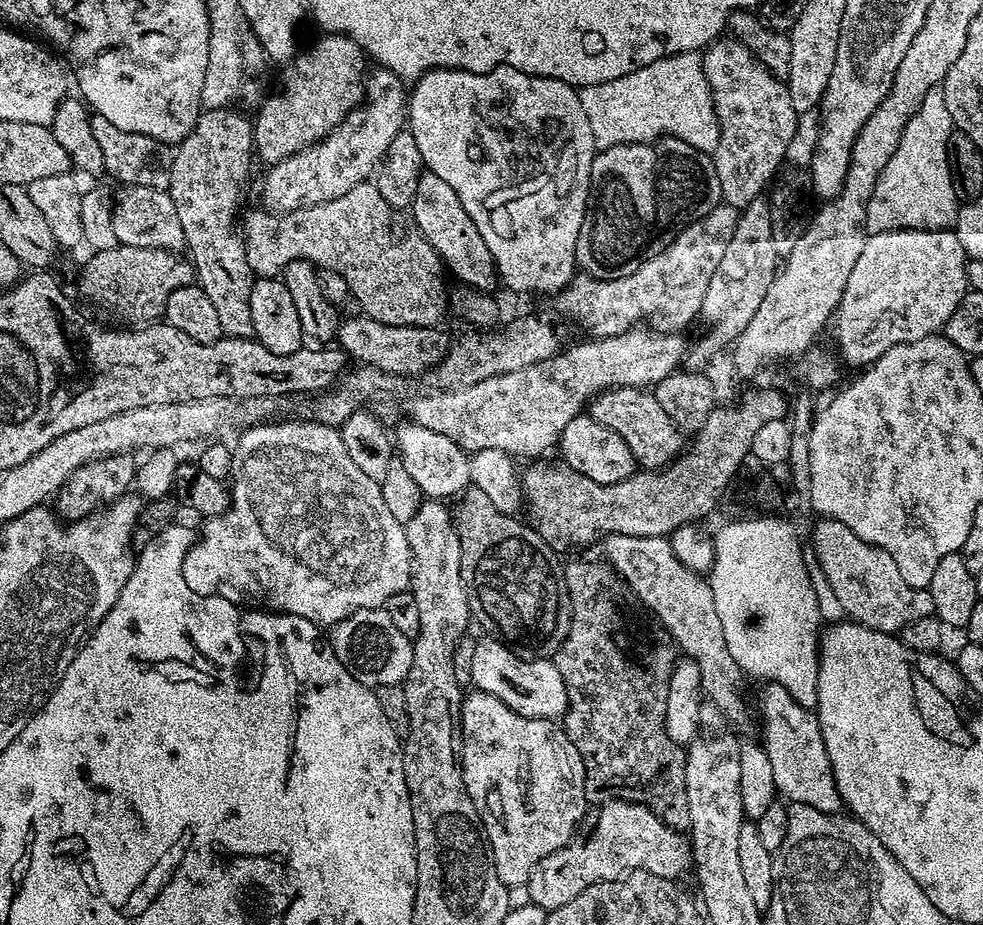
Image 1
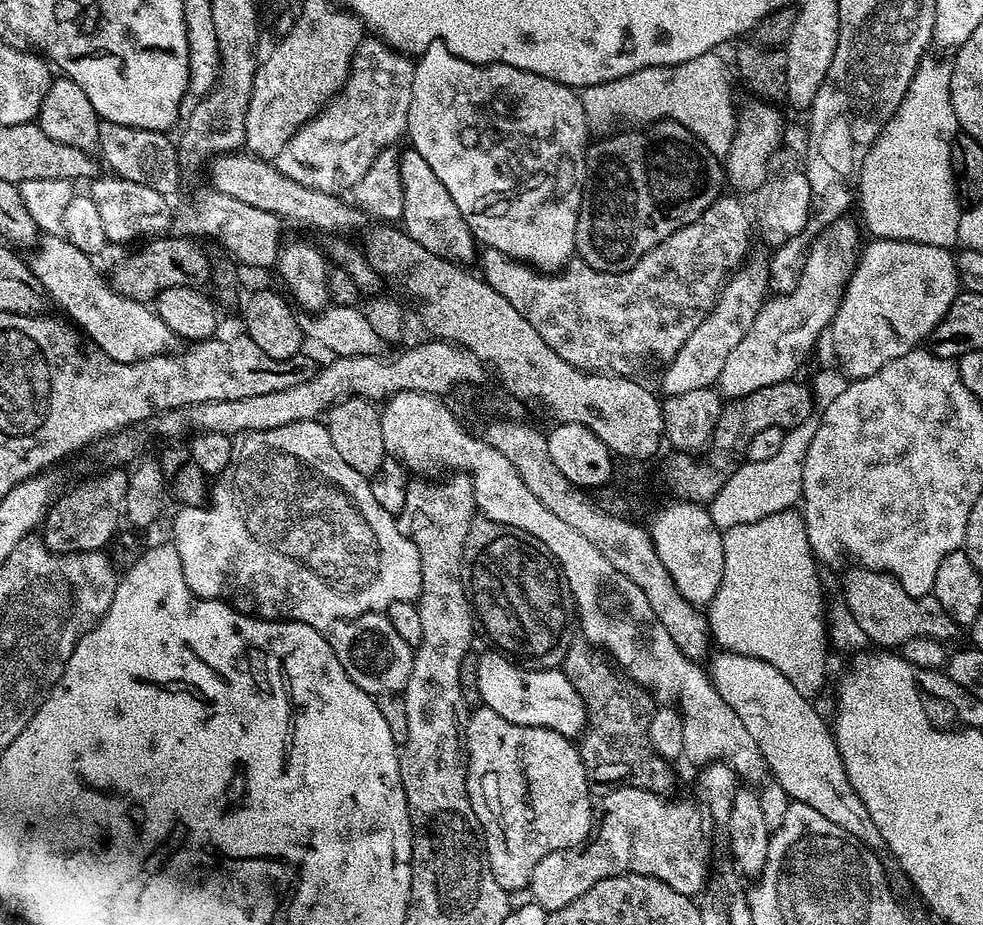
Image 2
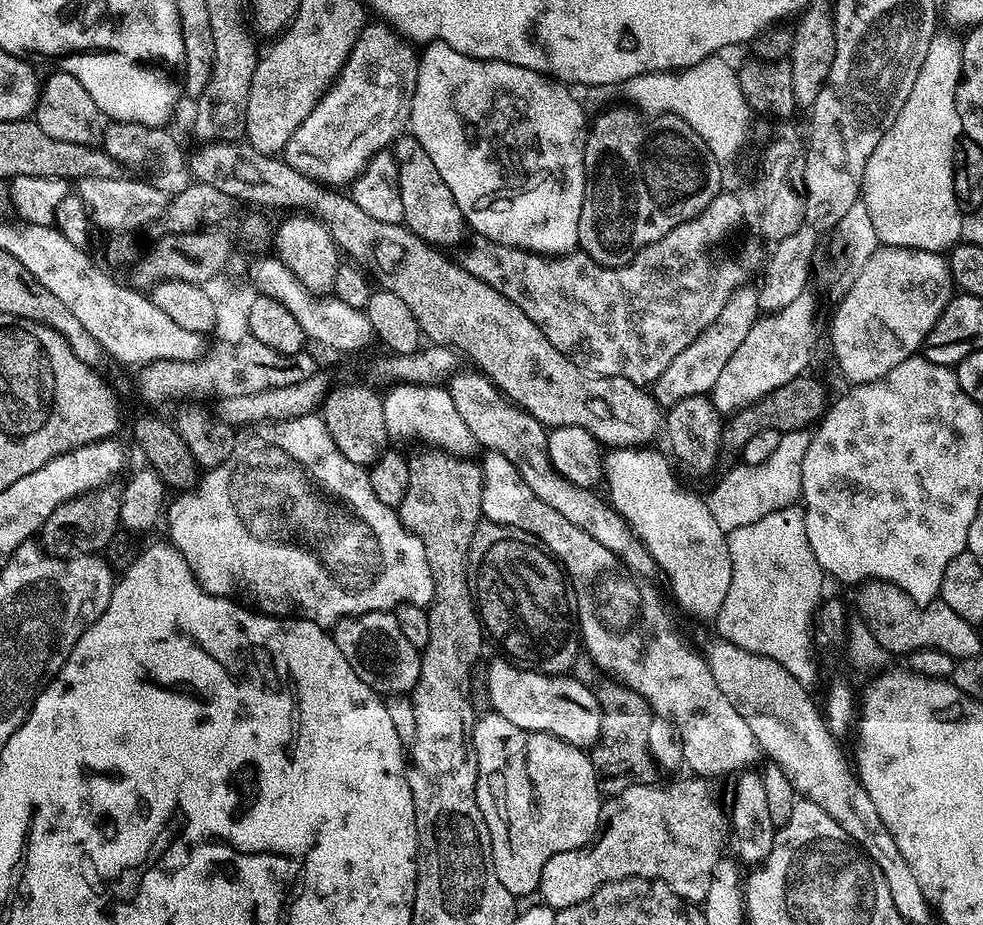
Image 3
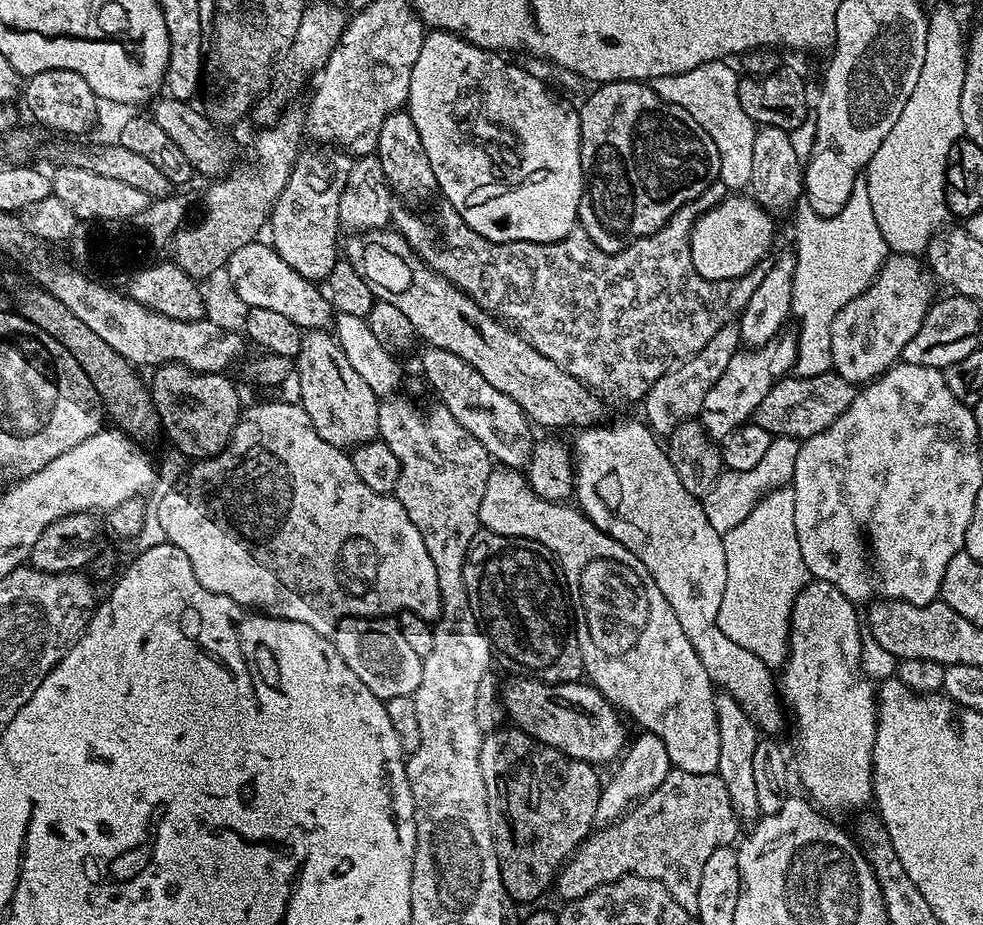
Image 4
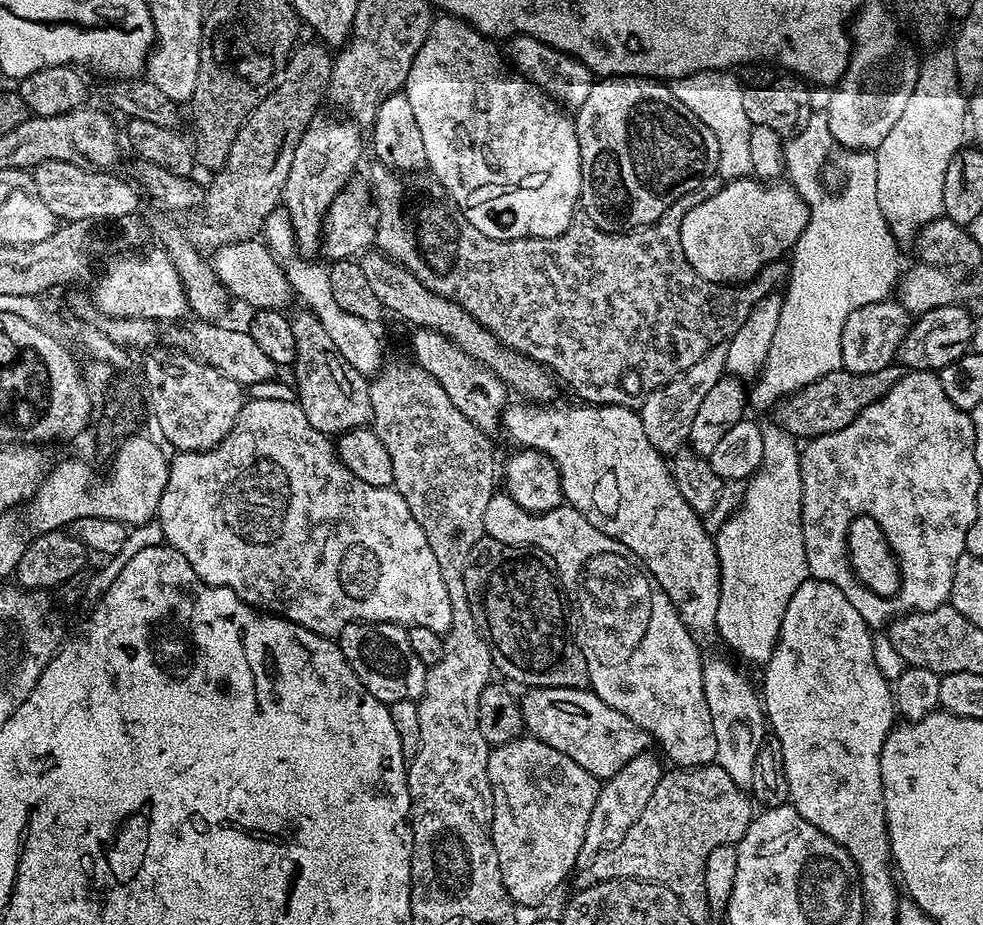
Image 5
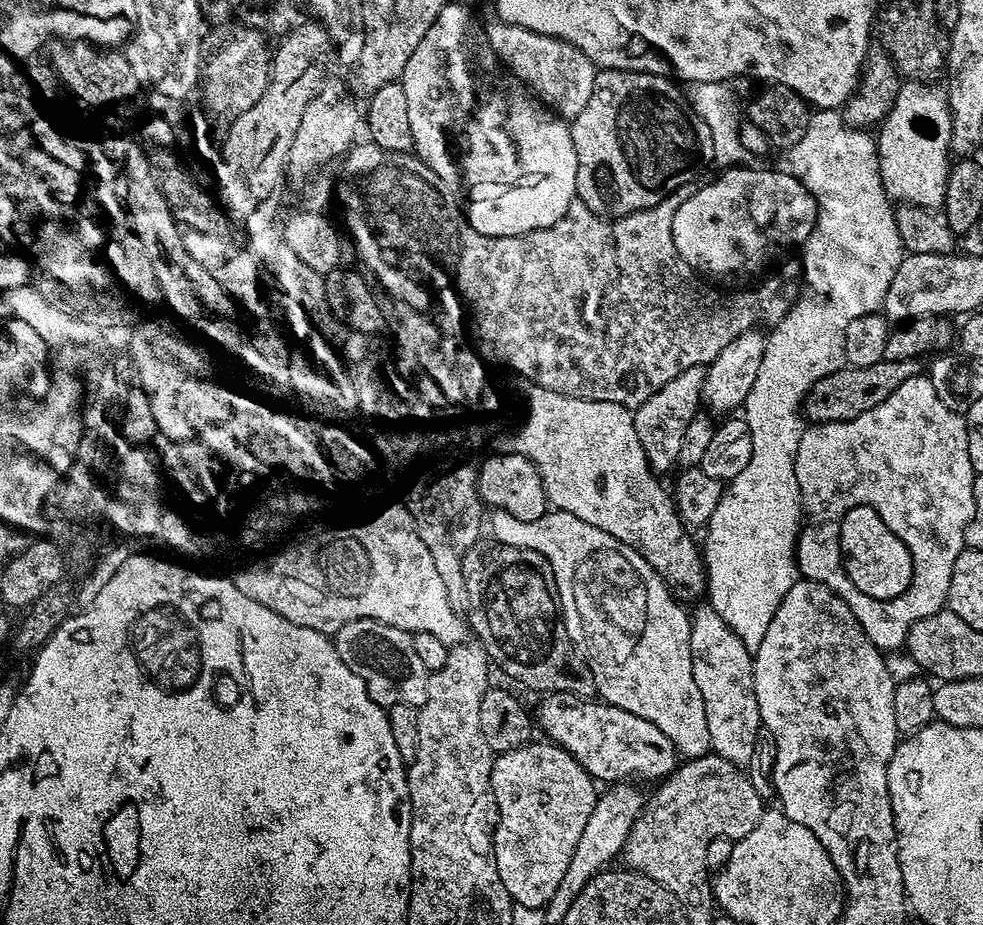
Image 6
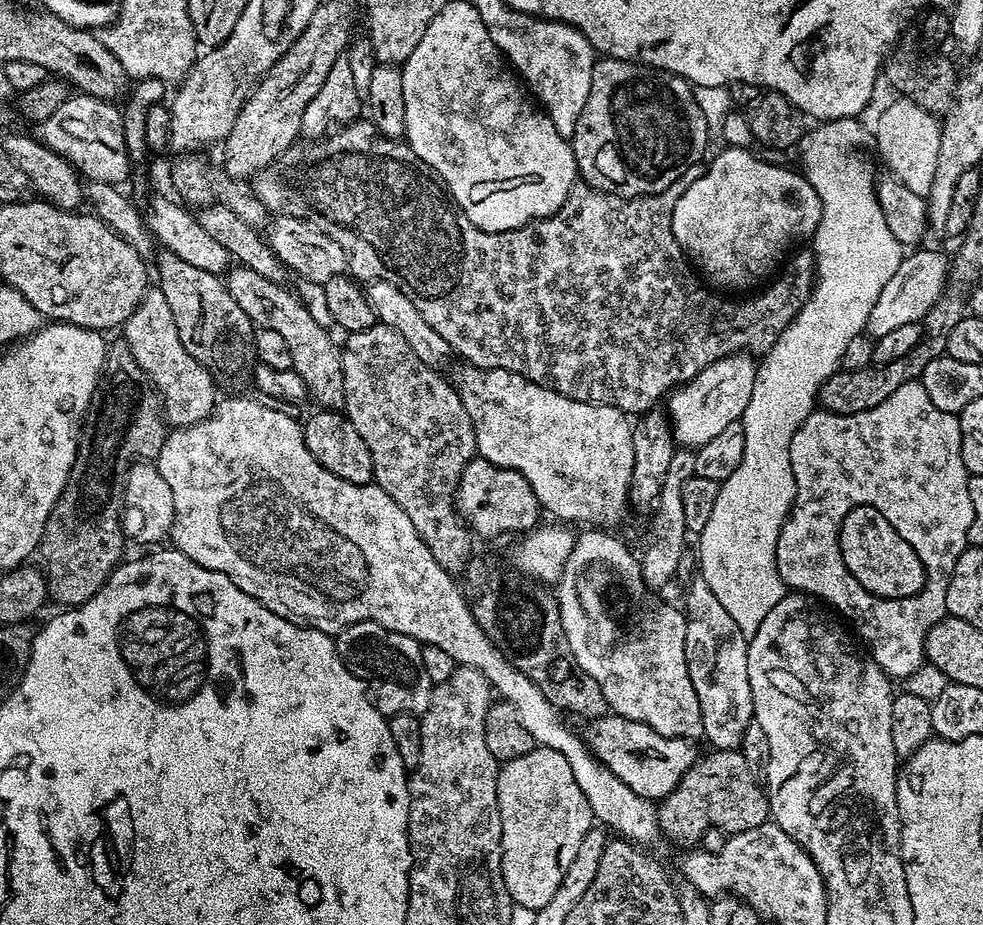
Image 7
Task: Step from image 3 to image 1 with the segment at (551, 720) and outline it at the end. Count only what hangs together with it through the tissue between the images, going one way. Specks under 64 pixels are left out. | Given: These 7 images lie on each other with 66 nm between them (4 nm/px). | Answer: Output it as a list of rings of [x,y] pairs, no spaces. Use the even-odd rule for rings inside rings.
[[[499,638],[484,639],[488,640],[481,639],[476,645],[476,661],[473,666],[473,685],[479,691],[494,694],[494,698],[506,702],[510,710],[523,716],[543,720],[563,717],[568,710],[568,695],[562,682],[562,674],[558,674],[551,659],[525,658]]]

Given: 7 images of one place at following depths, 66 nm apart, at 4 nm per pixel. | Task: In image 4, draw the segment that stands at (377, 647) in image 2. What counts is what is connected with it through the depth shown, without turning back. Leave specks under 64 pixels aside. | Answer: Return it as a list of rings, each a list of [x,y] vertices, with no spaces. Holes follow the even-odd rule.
[[[371,616],[342,618],[334,633],[334,646],[340,655],[340,663],[345,664],[357,680],[366,682],[379,700],[387,702],[390,698],[412,696],[418,690],[418,682],[422,682],[424,661],[409,647],[395,619]]]

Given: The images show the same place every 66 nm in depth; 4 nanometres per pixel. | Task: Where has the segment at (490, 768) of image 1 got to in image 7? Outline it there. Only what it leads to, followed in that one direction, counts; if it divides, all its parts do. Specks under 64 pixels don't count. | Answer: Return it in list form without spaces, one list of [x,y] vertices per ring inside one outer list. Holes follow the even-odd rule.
[[[535,746],[529,753],[506,761],[499,765],[496,773],[498,782],[498,810],[502,822],[500,835],[500,869],[506,890],[510,894],[513,905],[518,908],[541,908],[554,898],[558,886],[566,878],[566,870],[570,870],[570,862],[578,854],[578,846],[582,846],[582,838],[594,826],[594,817],[590,810],[590,802],[586,802],[586,794],[582,794],[582,786],[574,779],[574,770],[570,770],[570,762],[558,750],[550,750]]]

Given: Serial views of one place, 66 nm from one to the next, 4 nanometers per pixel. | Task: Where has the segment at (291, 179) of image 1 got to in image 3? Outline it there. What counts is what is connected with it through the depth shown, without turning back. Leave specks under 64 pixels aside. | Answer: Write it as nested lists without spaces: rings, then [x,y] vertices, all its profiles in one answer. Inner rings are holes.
[[[365,23],[332,85],[321,95],[314,110],[302,118],[302,126],[290,134],[290,142],[286,142],[284,147],[282,156],[287,164],[321,185],[351,185],[368,160],[385,151],[405,131],[408,124],[408,116],[412,113],[414,86],[418,82],[418,52],[411,48],[413,45],[391,23],[382,23],[384,24]]]

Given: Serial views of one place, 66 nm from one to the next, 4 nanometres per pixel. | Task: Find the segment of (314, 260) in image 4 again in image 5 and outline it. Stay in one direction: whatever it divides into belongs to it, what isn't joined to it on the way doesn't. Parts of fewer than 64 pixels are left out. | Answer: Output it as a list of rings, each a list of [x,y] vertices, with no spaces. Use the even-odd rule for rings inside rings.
[[[323,114],[317,115],[302,134],[294,152],[294,162],[290,162],[290,174],[286,178],[282,206],[289,212],[297,250],[299,255],[304,257],[315,257],[321,251],[324,216],[327,214],[328,207],[334,202],[335,196],[342,190],[344,184],[353,179],[354,173],[352,171],[360,164],[362,156],[361,129],[353,121],[343,119],[336,120],[326,118]]]

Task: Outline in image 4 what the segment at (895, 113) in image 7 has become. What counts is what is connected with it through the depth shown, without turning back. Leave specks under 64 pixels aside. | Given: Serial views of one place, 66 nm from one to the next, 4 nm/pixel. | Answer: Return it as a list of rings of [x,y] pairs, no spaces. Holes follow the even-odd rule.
[[[948,2],[931,9],[926,34],[926,62],[922,62],[922,74],[918,74],[914,94],[910,94],[902,114],[898,114],[898,122],[894,122],[890,134],[882,138],[882,146],[878,146],[874,158],[870,158],[866,167],[866,183],[870,194],[870,210],[874,210],[874,222],[878,222],[882,238],[896,254],[916,256],[923,253],[934,233],[945,227],[950,220],[944,179],[948,177],[950,150],[964,136],[960,109],[964,76],[960,72],[960,64],[966,59],[966,28],[964,32],[956,15],[957,9]]]

